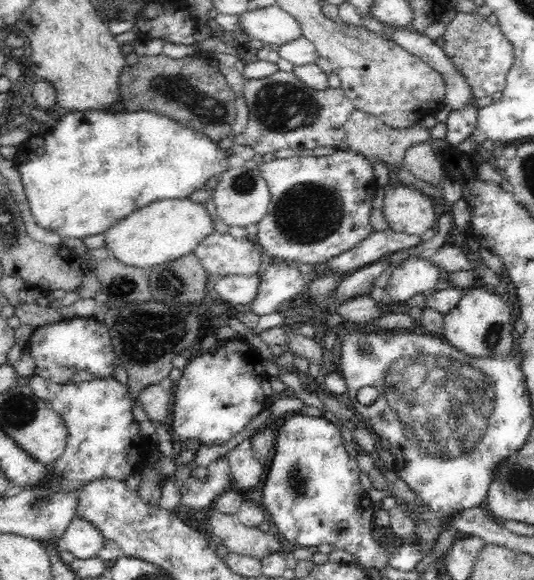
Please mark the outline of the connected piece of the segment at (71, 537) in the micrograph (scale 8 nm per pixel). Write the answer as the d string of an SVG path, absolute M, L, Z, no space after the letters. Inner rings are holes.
M74 518L62 539L58 539L57 548L70 552L78 559L91 559L98 555L104 543L104 537L97 528L80 518Z

